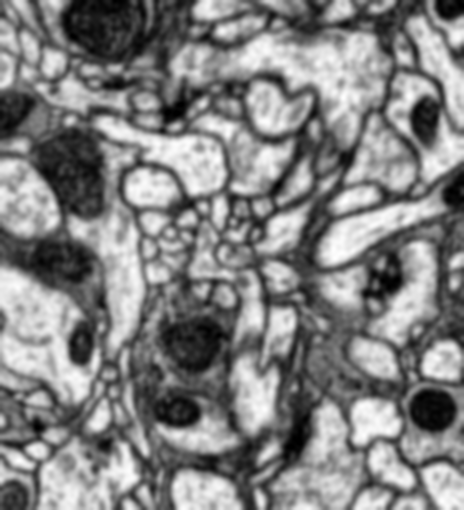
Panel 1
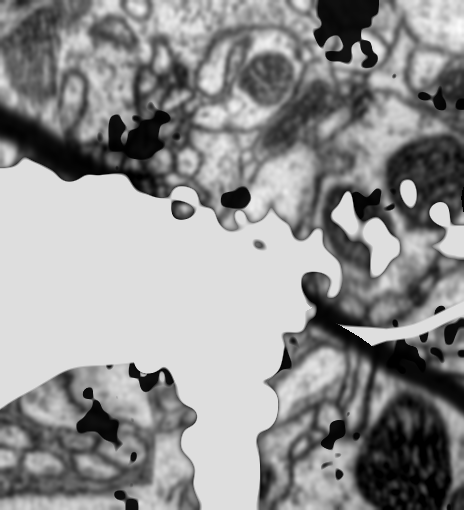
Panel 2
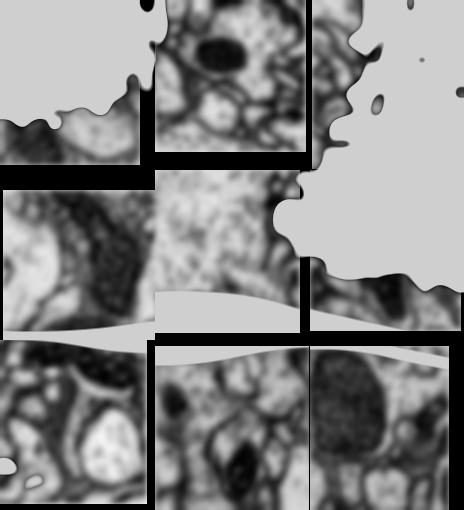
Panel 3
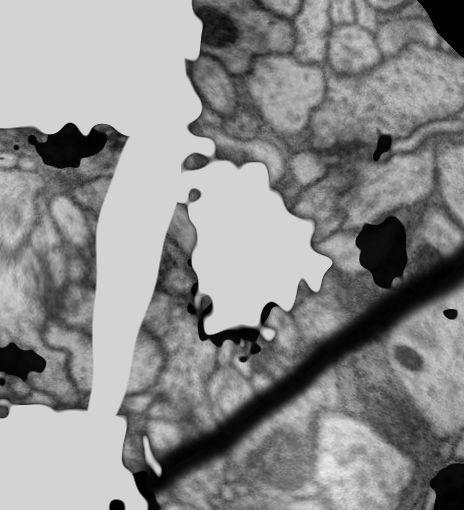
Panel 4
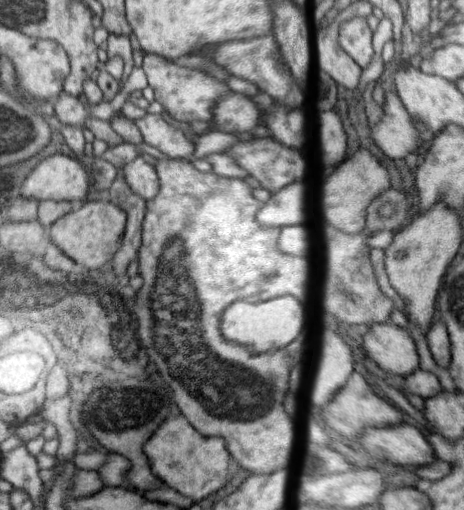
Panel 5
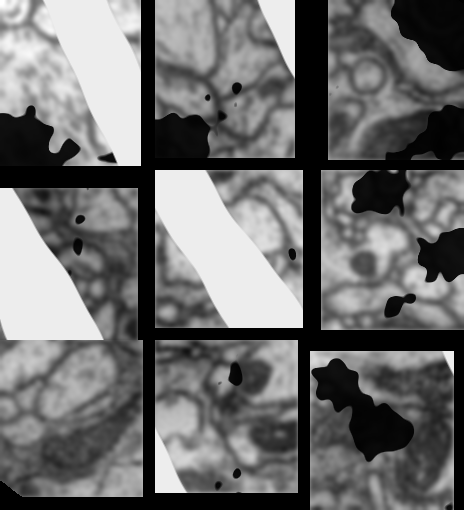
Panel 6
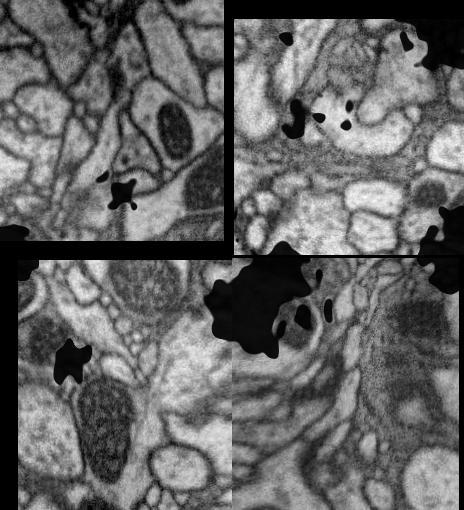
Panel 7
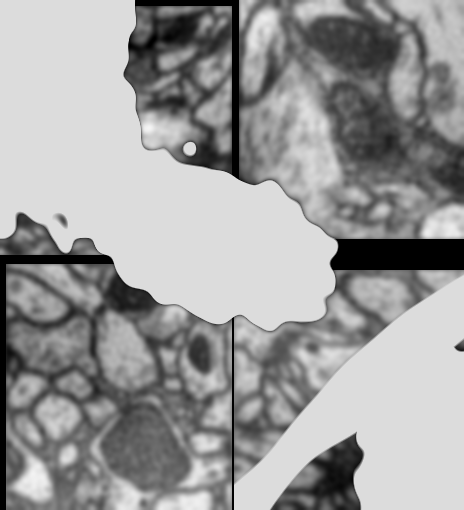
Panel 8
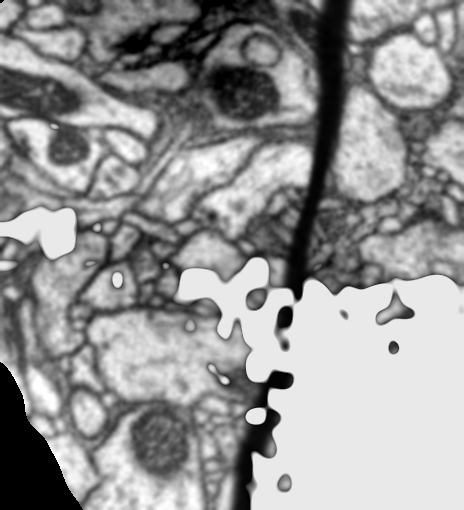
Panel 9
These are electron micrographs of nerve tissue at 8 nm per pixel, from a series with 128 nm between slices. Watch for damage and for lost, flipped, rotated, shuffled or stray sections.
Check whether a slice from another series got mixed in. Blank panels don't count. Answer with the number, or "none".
2

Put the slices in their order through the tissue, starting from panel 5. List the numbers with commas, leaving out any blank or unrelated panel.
5, 6, 3, 8, 4, 1, 7, 9

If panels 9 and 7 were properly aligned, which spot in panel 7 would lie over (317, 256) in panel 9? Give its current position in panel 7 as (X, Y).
(371, 285)

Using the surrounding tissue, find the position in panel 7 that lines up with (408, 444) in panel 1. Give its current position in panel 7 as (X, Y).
(401, 224)

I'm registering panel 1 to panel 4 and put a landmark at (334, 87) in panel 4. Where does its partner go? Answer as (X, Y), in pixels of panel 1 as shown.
(343, 467)

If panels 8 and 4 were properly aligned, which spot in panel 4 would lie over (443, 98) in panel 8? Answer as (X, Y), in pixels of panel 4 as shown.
(428, 334)

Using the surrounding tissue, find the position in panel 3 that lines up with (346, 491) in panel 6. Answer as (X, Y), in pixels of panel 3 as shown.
(44, 263)

